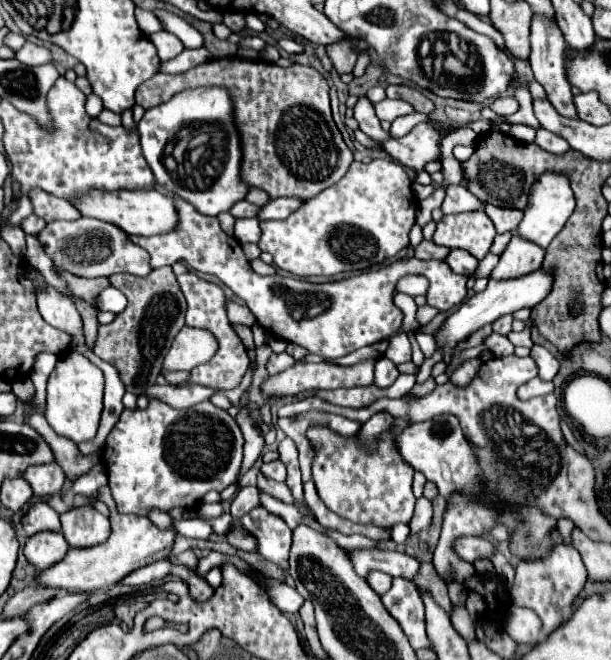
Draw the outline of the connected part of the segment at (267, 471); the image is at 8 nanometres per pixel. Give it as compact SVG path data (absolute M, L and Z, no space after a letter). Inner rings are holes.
M279 460L269 462L269 464L263 464L261 466L261 472L263 472L263 476L267 476L267 478L271 478L275 482L283 482L285 480L285 466Z

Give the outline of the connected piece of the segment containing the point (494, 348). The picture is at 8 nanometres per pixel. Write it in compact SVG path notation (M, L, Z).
M495 332L485 340L485 346L495 356L509 356L509 354L513 354L513 344L509 342L509 338L507 336L501 336L501 334L495 334Z

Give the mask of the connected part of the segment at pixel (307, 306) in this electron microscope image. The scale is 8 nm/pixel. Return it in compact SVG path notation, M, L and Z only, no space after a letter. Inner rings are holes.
M167 194L175 202L179 214L179 226L167 234L157 236L129 236L131 242L141 246L151 256L151 268L171 266L179 260L187 262L193 270L211 274L219 278L227 288L235 292L241 300L245 300L247 308L257 318L257 324L269 330L273 336L299 344L307 348L311 354L321 356L347 356L357 348L387 340L387 356L391 360L407 362L411 360L411 342L407 334L397 334L403 314L393 304L395 284L405 274L423 274L429 280L427 302L441 312L447 312L459 306L467 296L467 276L455 274L447 262L439 260L397 260L391 265L383 265L377 270L365 270L351 274L345 280L329 282L329 284L311 284L297 278L283 276L257 276L251 270L249 260L245 258L241 244L235 236L229 236L221 230L217 218L201 216L189 202L183 202L179 196Z

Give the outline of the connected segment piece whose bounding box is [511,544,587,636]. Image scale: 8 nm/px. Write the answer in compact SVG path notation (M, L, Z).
M559 544L543 560L517 564L511 598L513 598L513 604L533 610L543 622L543 636L549 636L563 620L561 610L573 604L577 594L583 590L585 582L587 582L587 570L579 558L579 552L573 546Z

